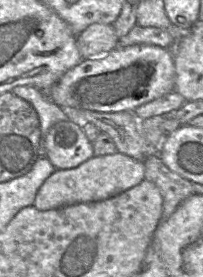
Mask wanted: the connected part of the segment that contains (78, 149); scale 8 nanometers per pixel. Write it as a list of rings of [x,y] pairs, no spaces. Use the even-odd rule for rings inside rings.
[[[67,119],[50,127],[46,149],[56,169],[76,168],[94,156],[93,143],[87,138],[80,121]]]

